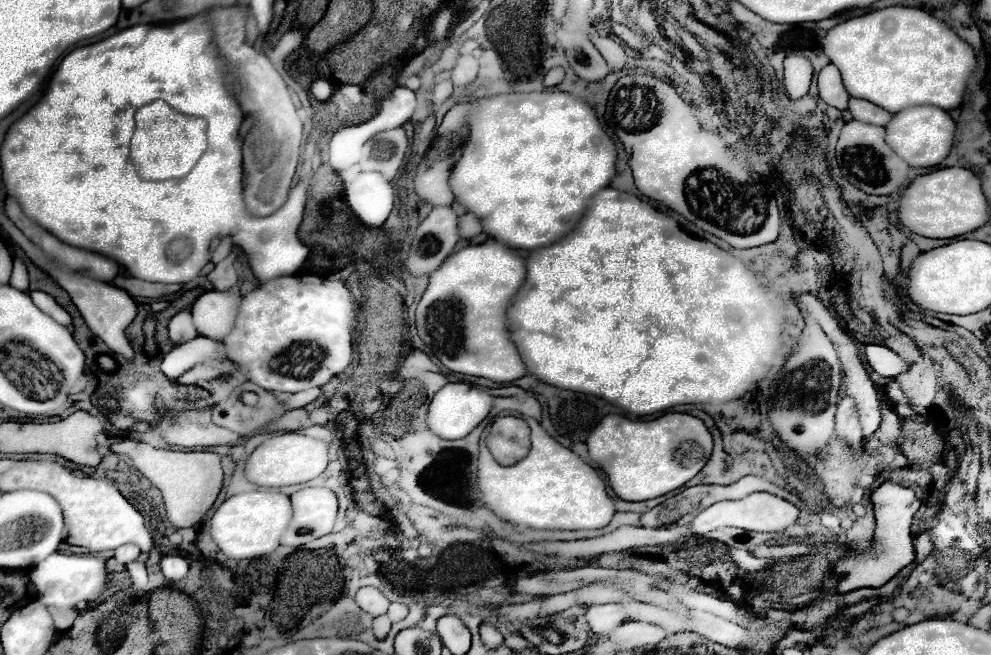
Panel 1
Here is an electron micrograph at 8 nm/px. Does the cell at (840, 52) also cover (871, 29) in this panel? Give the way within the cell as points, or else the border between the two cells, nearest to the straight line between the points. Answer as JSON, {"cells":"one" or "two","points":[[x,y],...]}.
{"cells":"one","points":[[858,44]]}

